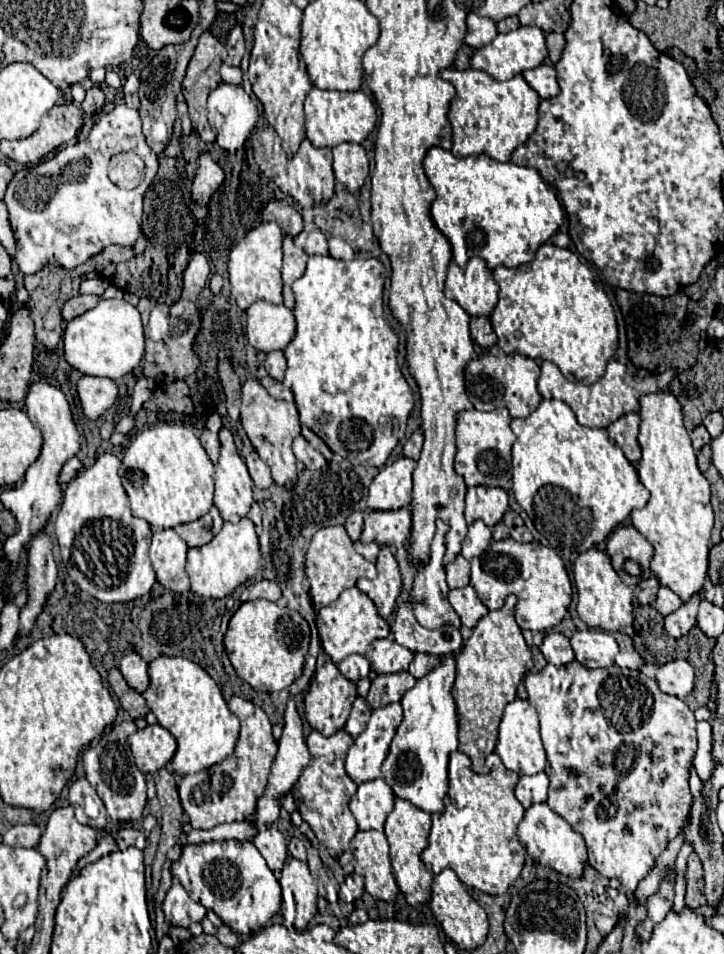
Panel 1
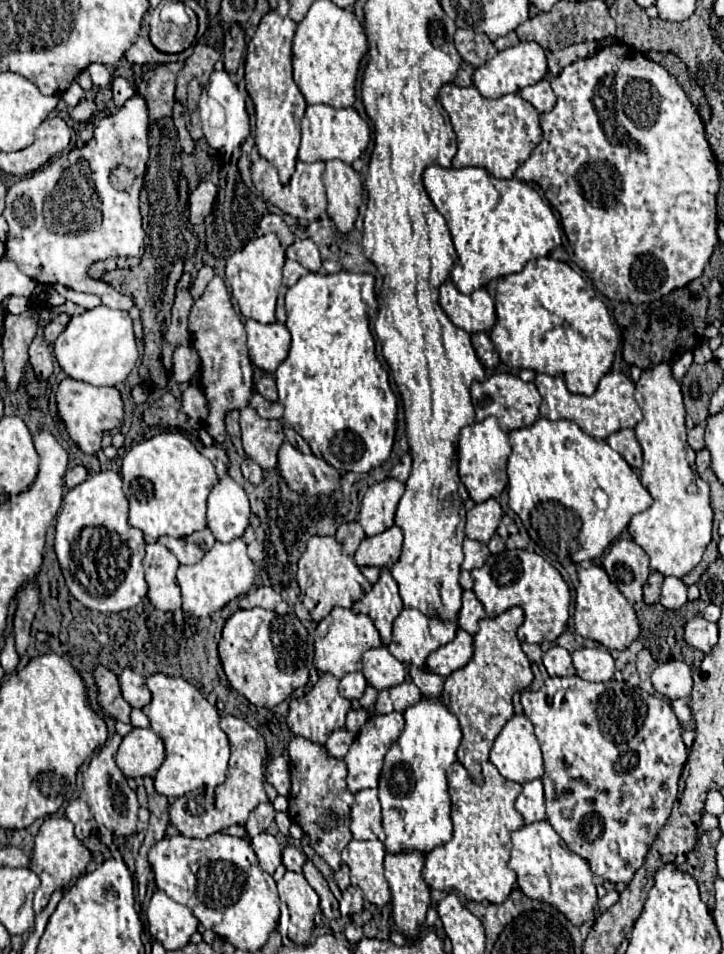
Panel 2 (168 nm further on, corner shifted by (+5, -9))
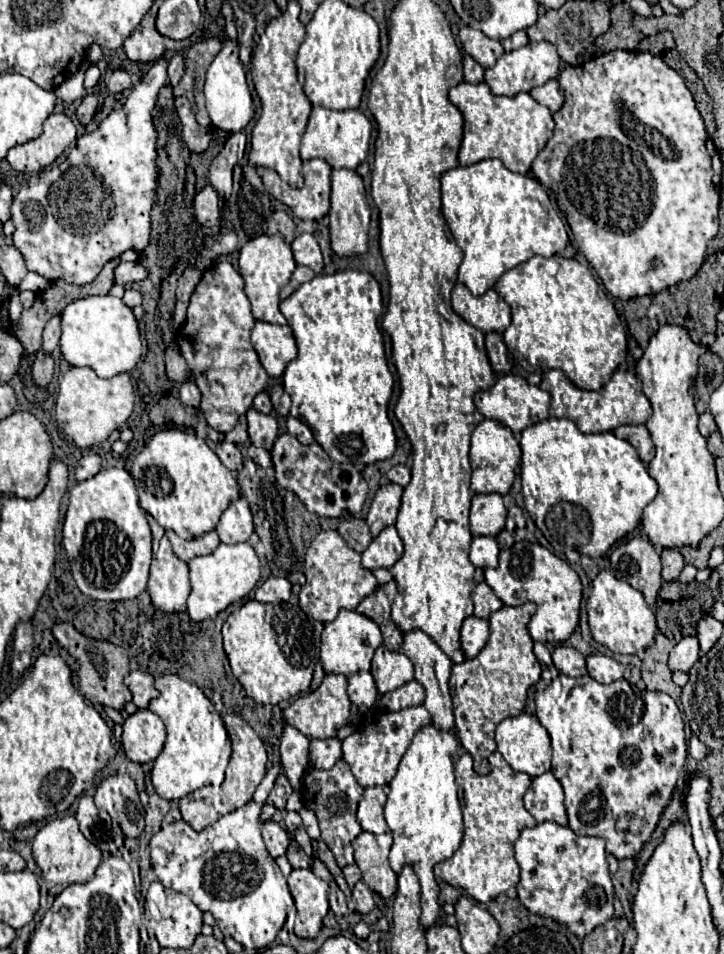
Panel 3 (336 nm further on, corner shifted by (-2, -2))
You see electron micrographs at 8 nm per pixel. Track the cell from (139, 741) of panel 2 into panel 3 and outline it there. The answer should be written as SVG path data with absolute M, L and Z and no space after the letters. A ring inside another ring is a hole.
M138 708L122 724L122 748L132 762L154 762L166 742L166 726L148 708Z

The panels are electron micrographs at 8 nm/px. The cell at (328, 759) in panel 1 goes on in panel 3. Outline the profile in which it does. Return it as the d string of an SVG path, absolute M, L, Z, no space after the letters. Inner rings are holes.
M338 760L334 764L334 768L330 768L330 770L316 770L312 766L306 768L302 804L318 816L322 840L332 850L340 868L352 864L352 854L354 854L352 840L362 832L362 828L356 820L356 806L358 806L362 794L364 794L364 788L356 782L356 778L352 776L352 772L350 772L348 764L344 764L344 760Z

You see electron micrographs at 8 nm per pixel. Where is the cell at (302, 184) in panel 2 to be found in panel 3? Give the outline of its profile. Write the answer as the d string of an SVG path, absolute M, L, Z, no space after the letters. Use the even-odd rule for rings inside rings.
M316 158L304 162L304 190L282 184L274 170L262 170L266 192L290 206L294 216L302 220L322 220L330 210L330 166Z

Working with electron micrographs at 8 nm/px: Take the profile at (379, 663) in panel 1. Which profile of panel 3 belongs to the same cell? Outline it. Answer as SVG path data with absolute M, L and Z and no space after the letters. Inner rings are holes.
M380 646L372 658L372 676L376 680L378 692L386 694L414 678L414 664L402 652L392 652Z

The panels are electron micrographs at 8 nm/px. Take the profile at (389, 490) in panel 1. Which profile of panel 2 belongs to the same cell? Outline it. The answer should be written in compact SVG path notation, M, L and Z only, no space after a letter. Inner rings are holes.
M387 477L365 493L359 511L359 523L365 535L377 535L395 523L397 503L405 491L405 483Z

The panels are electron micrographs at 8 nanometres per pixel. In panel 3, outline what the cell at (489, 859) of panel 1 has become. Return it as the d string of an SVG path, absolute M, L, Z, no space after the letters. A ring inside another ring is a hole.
M500 752L490 756L490 774L480 776L472 768L472 756L462 754L456 760L456 784L464 790L464 838L452 858L434 866L434 874L444 882L464 888L476 902L490 902L498 894L506 894L518 884L520 868L514 860L514 842L524 828L534 828L536 820L524 808L524 794L532 778L524 772L514 772Z

